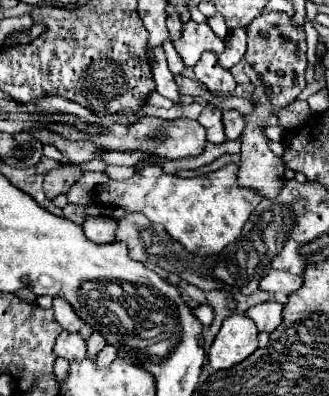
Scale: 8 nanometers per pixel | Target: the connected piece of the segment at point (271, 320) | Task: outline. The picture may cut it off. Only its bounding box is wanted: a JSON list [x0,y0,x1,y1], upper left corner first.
[247,301,283,333]

